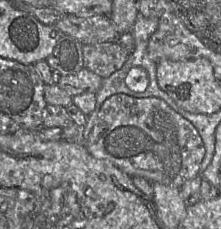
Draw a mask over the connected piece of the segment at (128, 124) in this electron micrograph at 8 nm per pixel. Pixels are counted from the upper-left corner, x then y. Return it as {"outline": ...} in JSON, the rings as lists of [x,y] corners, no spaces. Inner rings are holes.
{"outline":[[[112,95],[103,103],[89,137],[83,142],[92,156],[109,161],[130,177],[143,177],[151,183],[178,189],[200,175],[200,165],[205,156],[205,146],[195,126],[157,97]]]}

